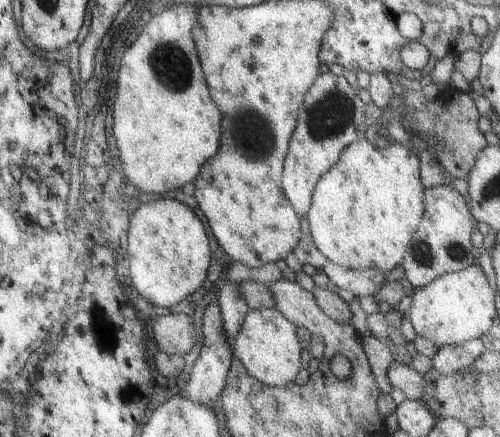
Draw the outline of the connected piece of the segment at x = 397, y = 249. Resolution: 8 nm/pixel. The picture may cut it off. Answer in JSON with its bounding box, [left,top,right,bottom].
[305,132,423,275]

